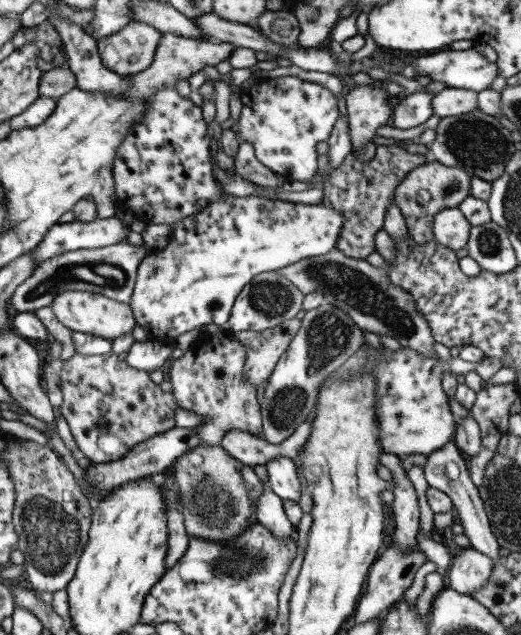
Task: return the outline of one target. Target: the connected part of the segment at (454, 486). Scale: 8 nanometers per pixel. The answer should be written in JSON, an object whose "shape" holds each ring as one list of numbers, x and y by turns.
{"shape":[[450,440,440,449,429,453,426,456,426,463,421,468,428,487,433,487,445,493,451,501,454,520,462,526,463,535,469,539,470,547,487,555,494,567,500,557,497,554,499,545,496,543,496,538,492,536,492,531,489,527,490,523,488,522,486,512,483,510,483,503,477,487,472,484,468,476,468,459,462,455,455,442]]}

